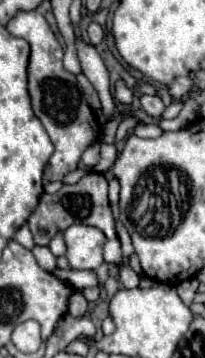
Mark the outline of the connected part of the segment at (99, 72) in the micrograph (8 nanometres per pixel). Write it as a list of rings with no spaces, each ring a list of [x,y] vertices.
[[[76,38],[76,48],[78,48],[78,60],[82,64],[82,72],[92,82],[92,86],[96,88],[96,92],[100,96],[104,118],[110,120],[116,110],[116,104],[110,94],[110,80],[108,80],[106,66],[104,66],[100,54],[96,52],[96,48],[92,44],[88,44],[84,38]]]

